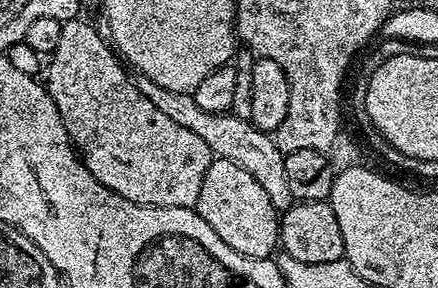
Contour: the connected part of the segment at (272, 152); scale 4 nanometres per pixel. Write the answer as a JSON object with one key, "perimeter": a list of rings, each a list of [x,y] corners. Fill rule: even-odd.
{"perimeter":[[[144,77],[138,83],[142,94],[146,94],[146,98],[150,98],[150,102],[154,102],[154,106],[158,106],[158,110],[170,118],[170,122],[194,130],[194,134],[206,142],[215,159],[233,162],[255,178],[262,190],[266,190],[271,204],[278,212],[292,206],[294,201],[286,183],[285,155],[278,150],[275,139],[269,133],[258,131],[249,119],[240,119],[233,113],[198,110],[198,104],[189,93],[166,91]]]}

